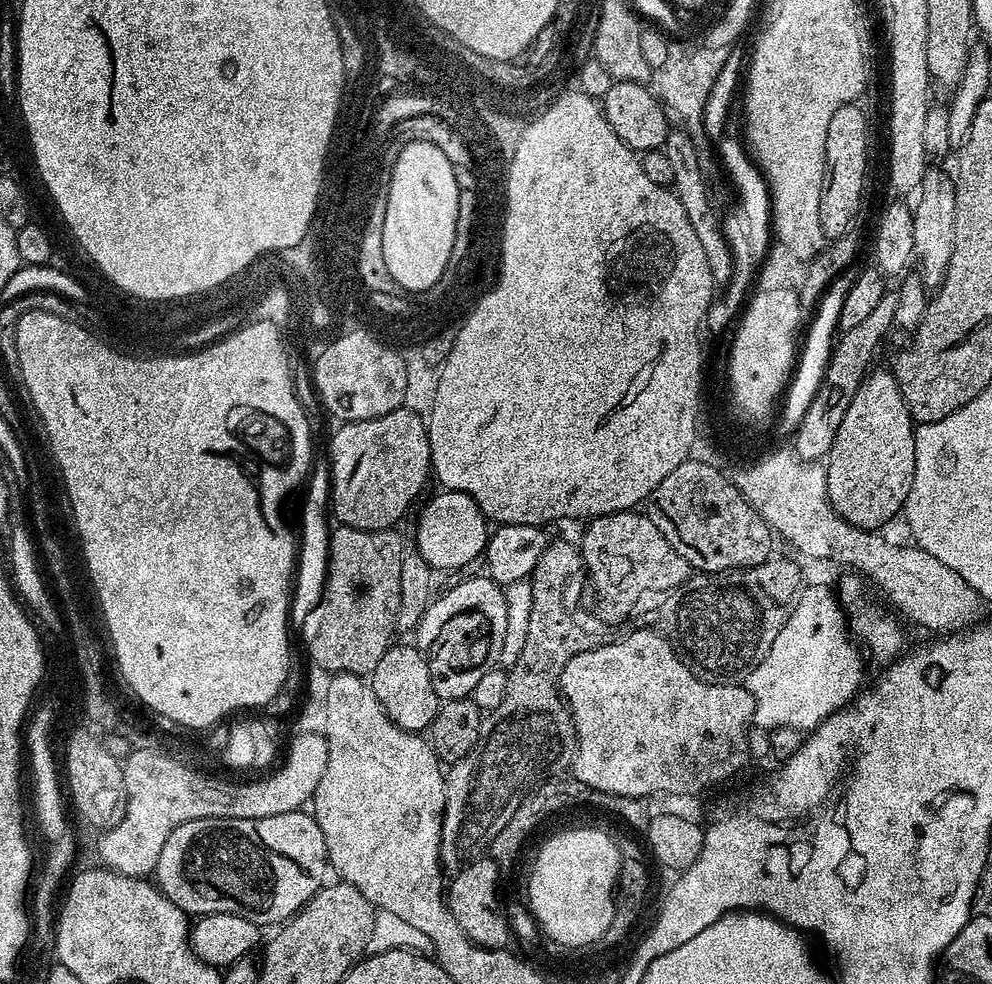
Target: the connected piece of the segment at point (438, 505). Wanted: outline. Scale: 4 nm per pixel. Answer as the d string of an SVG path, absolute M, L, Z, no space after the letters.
M440 492L425 506L420 516L415 543L434 570L456 570L481 557L490 530L486 528L487 519L476 500L461 492Z

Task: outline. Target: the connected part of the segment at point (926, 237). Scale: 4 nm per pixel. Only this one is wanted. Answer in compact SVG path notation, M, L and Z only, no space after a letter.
M930 168L925 172L918 190L918 204L915 204L912 213L915 246L913 255L917 263L920 262L918 270L925 287L934 290L944 280L954 252L954 218L957 214L955 181L949 173L946 175L940 170Z

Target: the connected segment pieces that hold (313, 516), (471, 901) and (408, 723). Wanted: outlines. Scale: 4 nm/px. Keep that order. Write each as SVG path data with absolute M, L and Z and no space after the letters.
M313 459L312 467L306 477L308 493L304 496L304 505L300 508L300 528L298 524L298 559L294 569L294 591L290 596L290 616L293 621L303 622L306 614L314 610L319 602L320 595L324 593L324 585L328 582L328 537L330 535L330 500L326 489L330 484L330 465L327 459Z
M477 858L466 865L451 877L446 888L446 899L450 914L458 918L458 925L462 926L473 943L487 949L503 949L508 943L510 929L509 917L505 909L500 906L502 891L499 882L502 879L502 871L491 858Z
M396 642L389 646L370 673L370 683L385 714L402 730L420 734L432 727L442 701L434 690L424 653L408 644Z

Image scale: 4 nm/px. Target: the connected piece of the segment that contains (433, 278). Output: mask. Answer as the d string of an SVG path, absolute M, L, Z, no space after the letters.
M423 142L409 143L392 167L392 181L386 202L386 216L382 226L381 252L389 258L389 266L407 290L426 290L428 284L437 283L454 249L456 227L458 226L459 190L455 175L450 171L442 150Z

